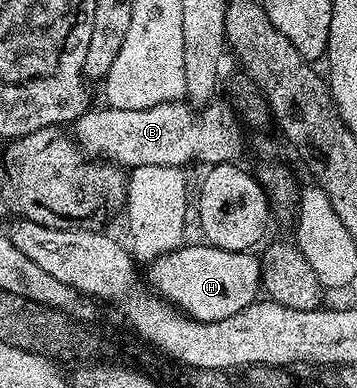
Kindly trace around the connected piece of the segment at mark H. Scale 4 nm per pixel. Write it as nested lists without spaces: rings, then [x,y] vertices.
[[[204,241],[191,243],[148,264],[149,283],[162,300],[168,301],[178,312],[204,323],[223,321],[223,317],[231,317],[231,313],[239,313],[239,309],[258,302],[263,288],[261,260],[256,254],[210,247]]]

